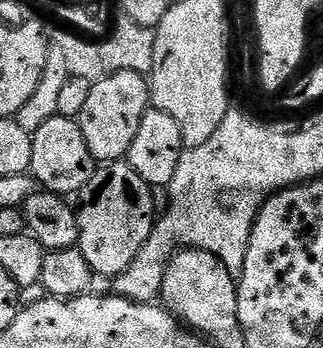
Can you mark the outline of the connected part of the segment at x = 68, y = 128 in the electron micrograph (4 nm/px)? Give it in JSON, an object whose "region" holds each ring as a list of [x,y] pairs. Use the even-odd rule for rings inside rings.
{"region":[[[54,116],[41,126],[41,130],[31,133],[30,175],[40,189],[55,192],[58,196],[74,197],[93,178],[97,162],[85,146],[85,134],[81,134],[78,119],[70,116]]]}

